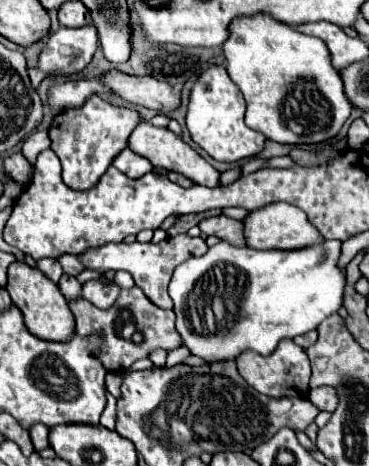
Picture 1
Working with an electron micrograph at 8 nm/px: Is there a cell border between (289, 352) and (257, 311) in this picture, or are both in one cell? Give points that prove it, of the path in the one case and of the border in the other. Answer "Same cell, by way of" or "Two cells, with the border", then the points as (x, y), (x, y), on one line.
Two cells, with the border (235, 360), (242, 352), (248, 350), (257, 352), (262, 356), (269, 356), (276, 350), (282, 340), (293, 339)

